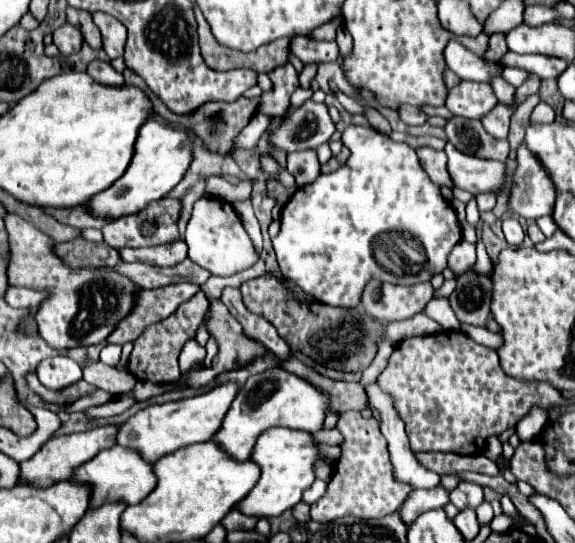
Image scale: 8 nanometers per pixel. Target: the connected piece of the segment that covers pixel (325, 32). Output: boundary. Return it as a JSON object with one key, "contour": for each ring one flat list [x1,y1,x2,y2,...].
{"contour":[[337,17,337,21,331,21,329,25,319,25,313,33,311,33,311,37,313,39,335,39,335,31,337,31,337,27,343,23,343,19,341,17]]}

